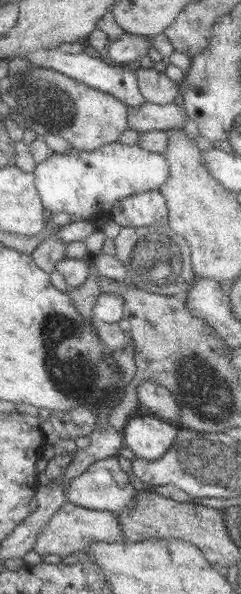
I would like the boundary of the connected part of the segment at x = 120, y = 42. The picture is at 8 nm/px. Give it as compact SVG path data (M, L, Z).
M124 32L108 45L107 57L113 65L131 66L139 63L152 44L151 38Z

